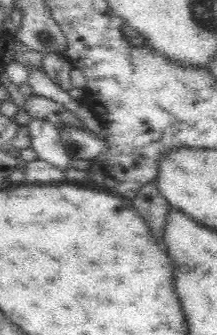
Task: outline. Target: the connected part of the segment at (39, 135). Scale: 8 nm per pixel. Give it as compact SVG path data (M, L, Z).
M33 119L27 126L30 132L30 147L35 150L37 159L45 161L63 172L73 168L73 160L69 158L69 154L63 147L60 131L53 126L53 123Z

